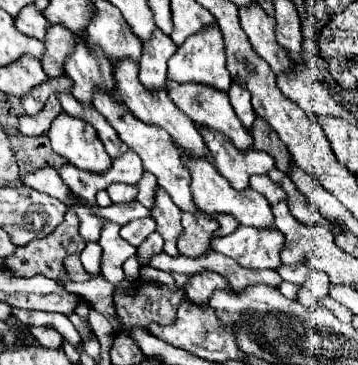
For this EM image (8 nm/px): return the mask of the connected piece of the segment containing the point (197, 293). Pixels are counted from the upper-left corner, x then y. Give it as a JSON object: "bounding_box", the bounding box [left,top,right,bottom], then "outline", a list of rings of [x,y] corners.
{"bounding_box":[183,270,231,306],"outline":[[[203,270],[199,274],[193,274],[189,276],[187,284],[183,286],[183,292],[185,296],[189,296],[191,302],[199,304],[199,306],[205,306],[209,296],[213,294],[213,290],[217,288],[225,288],[225,290],[231,290],[225,280],[221,280],[221,276],[217,276],[215,272],[209,272],[209,270]]]}

